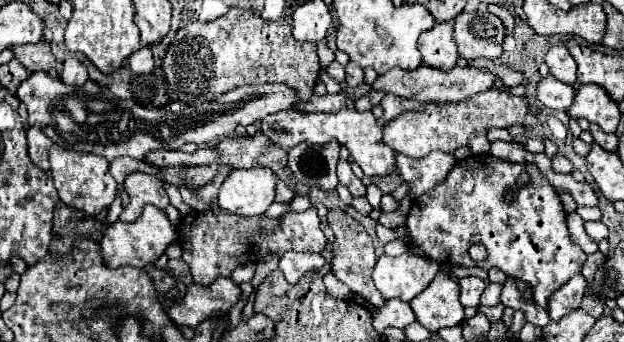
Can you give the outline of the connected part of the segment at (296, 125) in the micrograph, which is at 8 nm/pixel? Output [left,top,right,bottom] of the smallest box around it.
[260,108,396,176]

